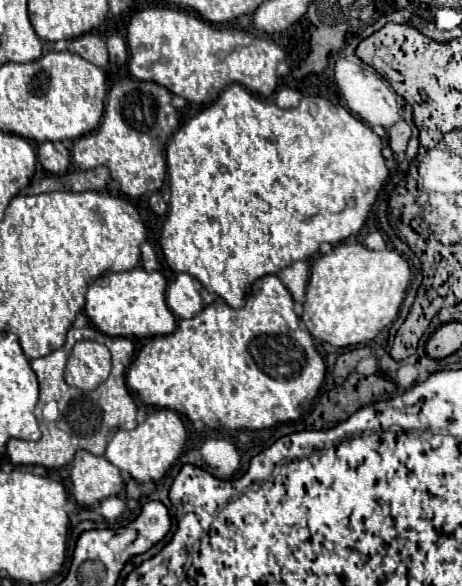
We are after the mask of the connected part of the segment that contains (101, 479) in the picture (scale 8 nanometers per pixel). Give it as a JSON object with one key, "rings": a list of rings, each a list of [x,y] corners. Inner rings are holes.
{"rings":[[[79,450],[75,454],[71,482],[73,496],[81,506],[95,506],[95,502],[117,496],[123,490],[119,468],[113,466],[105,456],[95,456],[87,450]]]}

